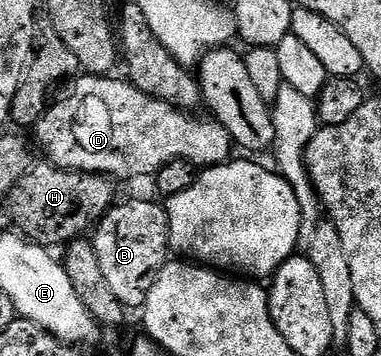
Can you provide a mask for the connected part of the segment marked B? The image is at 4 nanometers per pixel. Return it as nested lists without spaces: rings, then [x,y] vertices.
[[[127,200],[124,204],[119,202],[108,208],[102,213],[98,224],[94,229],[93,243],[105,282],[109,282],[110,289],[117,294],[124,309],[142,309],[149,290],[153,290],[153,282],[157,282],[159,272],[169,263],[167,252],[171,231],[166,207],[151,200]]]

